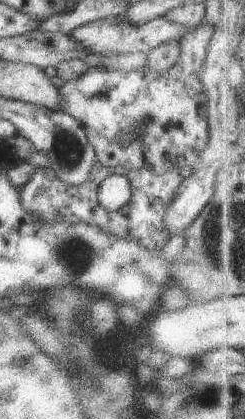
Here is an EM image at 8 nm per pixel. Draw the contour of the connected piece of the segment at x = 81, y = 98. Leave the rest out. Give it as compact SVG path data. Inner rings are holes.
M212 20L202 23L195 30L183 35L179 60L163 73L147 73L144 68L129 72L108 70L104 67L91 68L81 77L67 81L59 88L61 110L77 119L95 151L96 160L106 167L151 168L157 175L165 171L182 172L192 169L209 141L206 86L214 72L213 50L216 50L217 42L224 42L223 37L223 33Z

